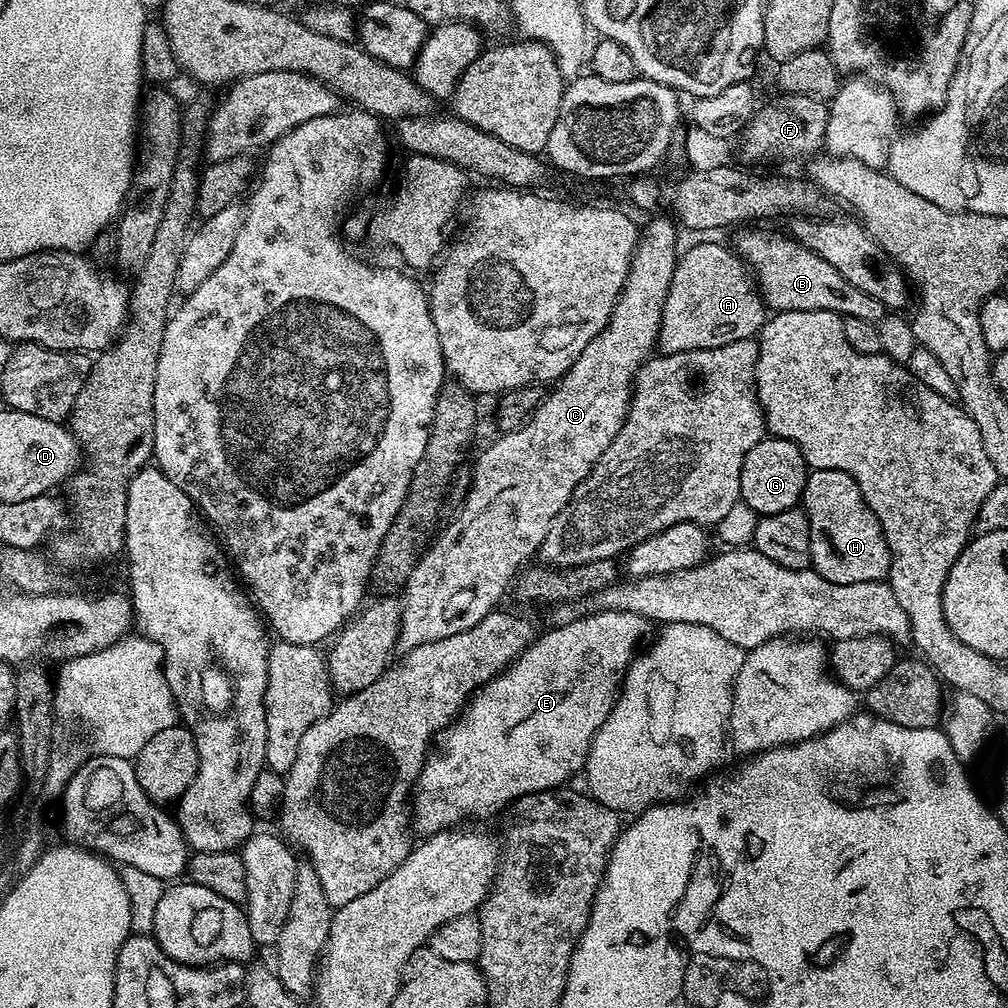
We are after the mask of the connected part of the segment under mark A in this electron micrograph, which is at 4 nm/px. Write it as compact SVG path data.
M712 238L705 244L696 244L679 253L674 270L674 278L670 282L670 290L666 294L666 302L660 319L660 333L656 335L655 347L663 355L717 348L730 342L750 340L759 337L766 319L766 305L759 287L748 267L731 247L715 244Z

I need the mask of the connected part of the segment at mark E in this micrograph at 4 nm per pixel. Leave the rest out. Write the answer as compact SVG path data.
M593 610L589 616L587 613L581 615L579 620L569 624L558 624L549 627L549 632L541 631L536 639L500 675L495 676L490 682L486 682L479 688L472 699L464 705L463 712L436 737L434 747L429 751L425 759L420 776L415 780L414 791L410 796L411 827L415 831L417 828L421 832L419 835L427 838L436 835L437 832L447 832L455 829L457 826L463 825L460 823L463 820L470 819L471 816L492 816L495 812L502 811L504 807L505 811L509 805L519 800L521 796L529 796L535 792L550 792L567 785L569 783L568 779L575 772L577 775L583 769L590 750L590 742L594 738L594 734L602 726L602 722L606 722L606 718L616 702L620 685L624 682L624 675L627 674L638 649L645 643L644 635L647 634L648 628L650 628L650 621L638 614L615 612L614 610L606 610L605 612Z

